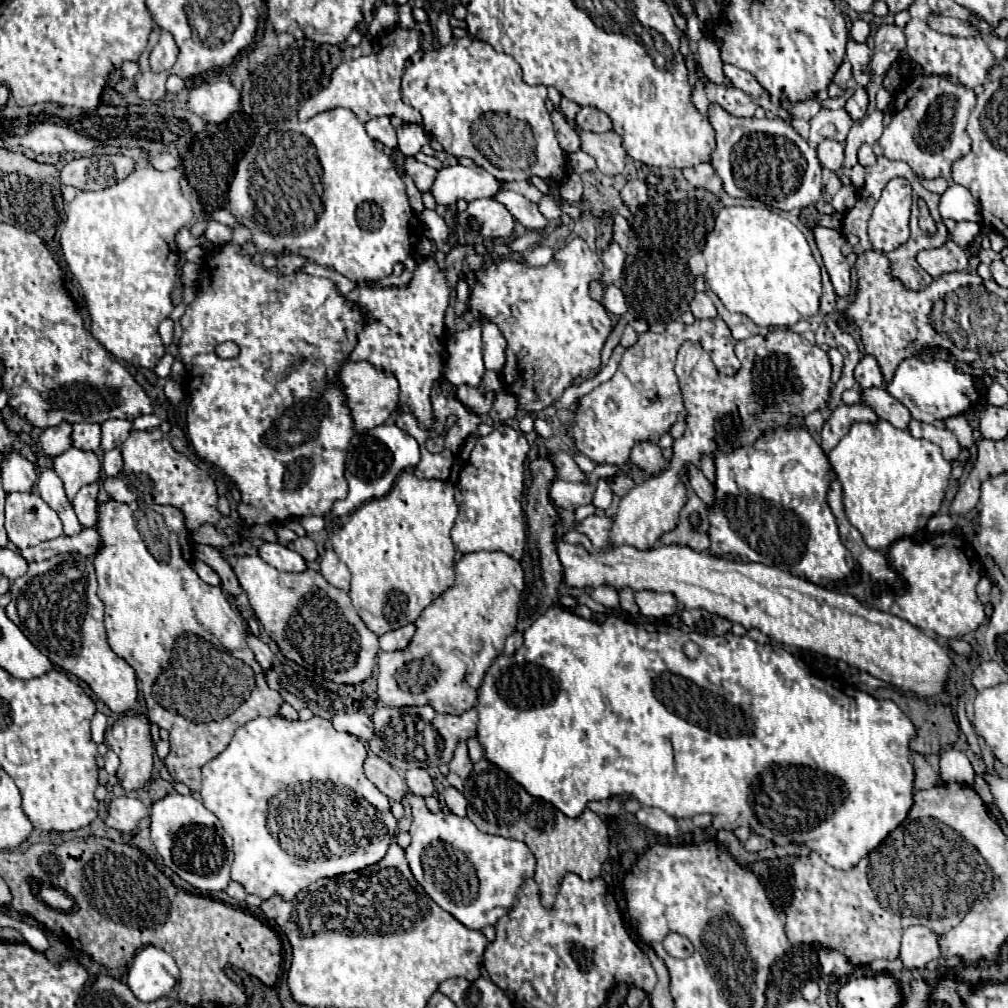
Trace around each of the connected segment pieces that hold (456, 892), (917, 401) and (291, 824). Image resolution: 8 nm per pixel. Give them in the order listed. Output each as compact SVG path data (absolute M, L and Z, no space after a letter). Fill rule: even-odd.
M407 797L409 805L413 809L413 823L409 829L411 845L407 847L407 855L421 853L421 865L423 865L423 889L427 895L447 913L451 913L457 921L461 921L469 929L483 929L487 925L487 919L483 919L483 913L493 907L511 907L515 899L515 891L519 885L533 877L535 869L535 857L529 851L529 847L515 839L505 839L497 835L481 833L467 817L457 817L449 811L431 813L425 807L425 801L421 797Z
M917 357L905 359L897 367L893 379L885 385L885 389L911 411L913 419L923 421L923 423L933 423L937 419L947 419L951 415L959 415L959 413L971 409L971 405L975 401L983 399L975 377L959 373L949 361L925 363Z
M281 715L257 717L249 723L245 723L243 727L239 727L237 733L233 735L229 747L203 767L203 783L201 783L201 791L199 791L203 805L221 821L223 829L233 837L235 859L233 859L233 867L231 867L231 879L241 883L247 893L257 895L259 899L281 897L283 901L291 901L299 891L307 889L311 883L315 883L321 877L337 877L337 875L343 875L349 871L361 871L361 869L381 861L391 845L391 839L395 837L397 821L389 811L389 799L365 777L365 773L363 773L365 757L367 757L367 749L357 737L335 731L331 721L327 721L323 717L311 717L309 721L299 721L299 719L289 721Z

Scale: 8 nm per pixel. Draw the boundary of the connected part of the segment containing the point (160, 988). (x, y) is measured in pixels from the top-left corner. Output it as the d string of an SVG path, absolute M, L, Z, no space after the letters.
M147 945L137 951L127 973L127 985L143 1003L165 997L179 981L179 967L163 949Z

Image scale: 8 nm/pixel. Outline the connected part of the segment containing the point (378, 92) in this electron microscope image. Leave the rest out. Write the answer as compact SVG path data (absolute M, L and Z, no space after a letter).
M395 27L393 31L385 33L375 41L371 55L343 61L341 65L337 65L335 73L331 73L329 85L303 103L303 107L299 109L299 121L307 121L317 113L329 111L333 107L347 107L357 115L361 123L367 123L379 115L387 115L387 117L397 117L403 123L421 125L423 119L419 117L419 111L403 103L401 97L401 75L405 71L407 59L419 51L419 36L420 33L415 29L405 31L401 27Z

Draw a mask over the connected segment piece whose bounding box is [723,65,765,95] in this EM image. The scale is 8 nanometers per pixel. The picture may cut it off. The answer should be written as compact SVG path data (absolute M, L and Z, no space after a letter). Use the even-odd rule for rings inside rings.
M723 65L723 71L737 89L743 89L749 95L763 95L765 93L765 89L759 85L759 81L751 73L747 73L743 69L737 69L733 65Z

